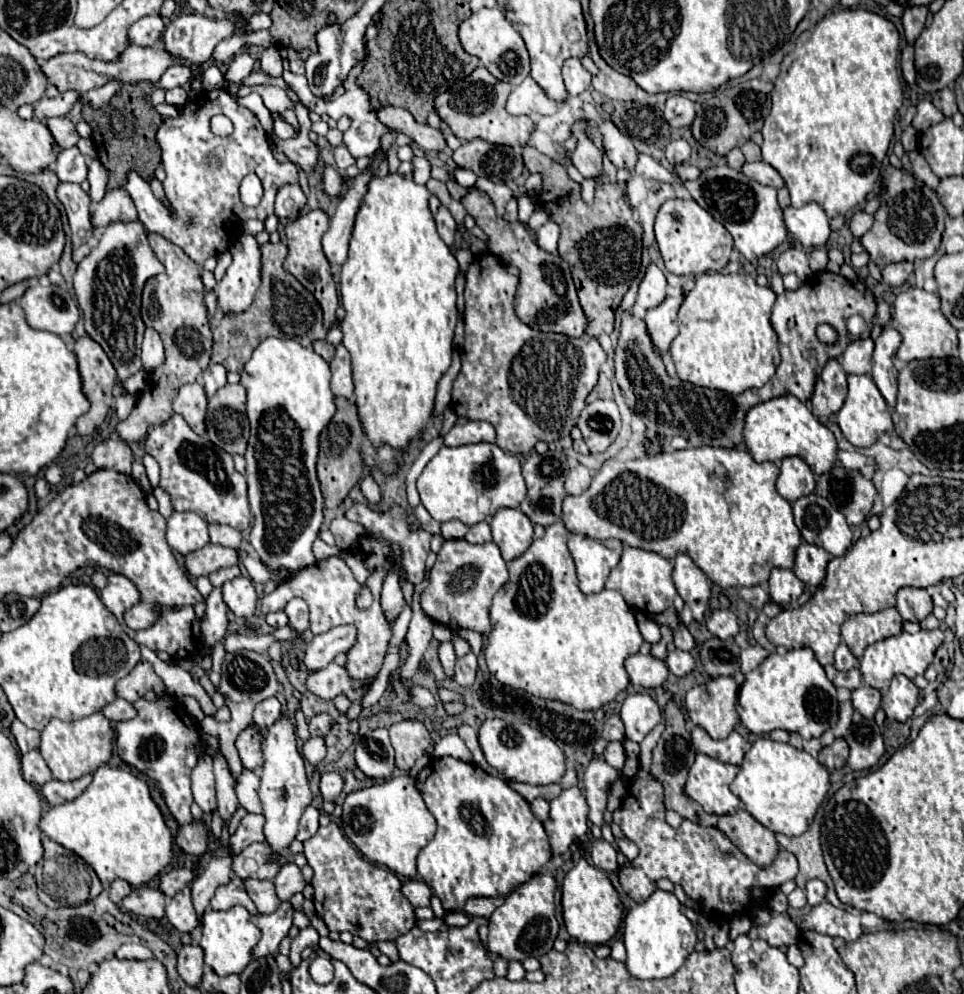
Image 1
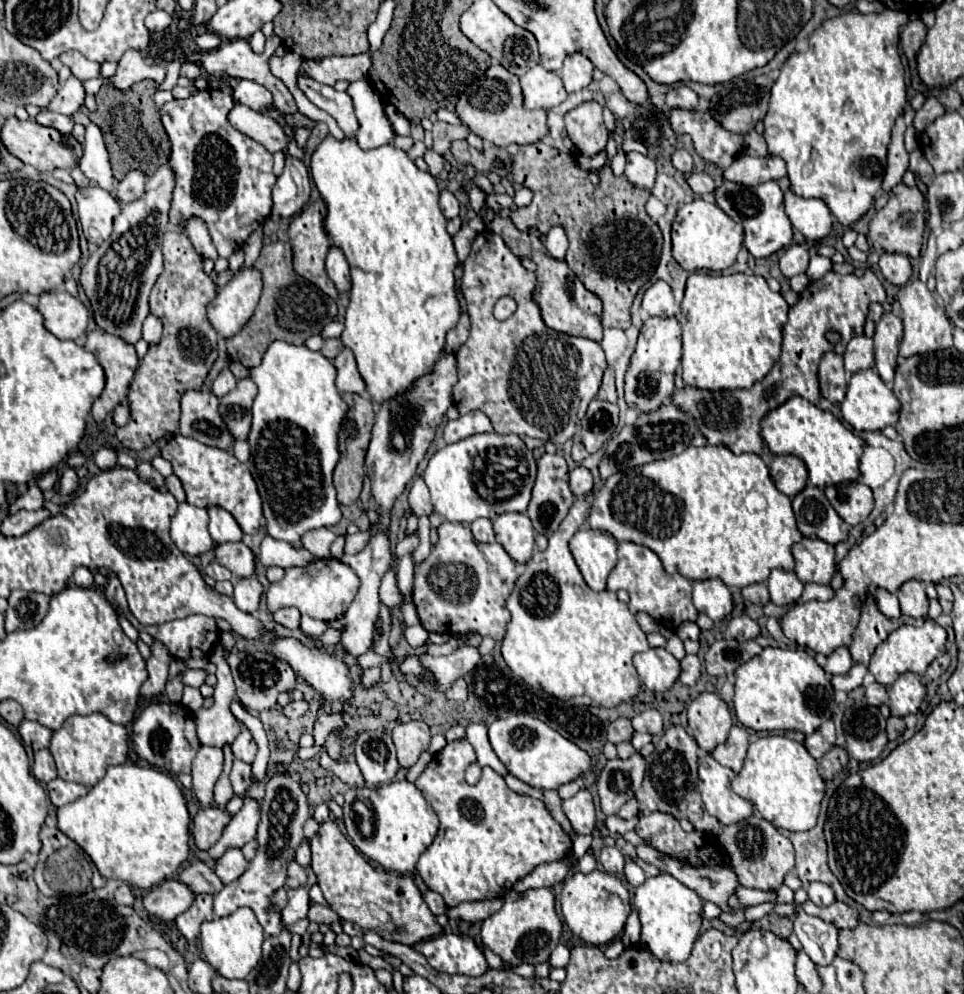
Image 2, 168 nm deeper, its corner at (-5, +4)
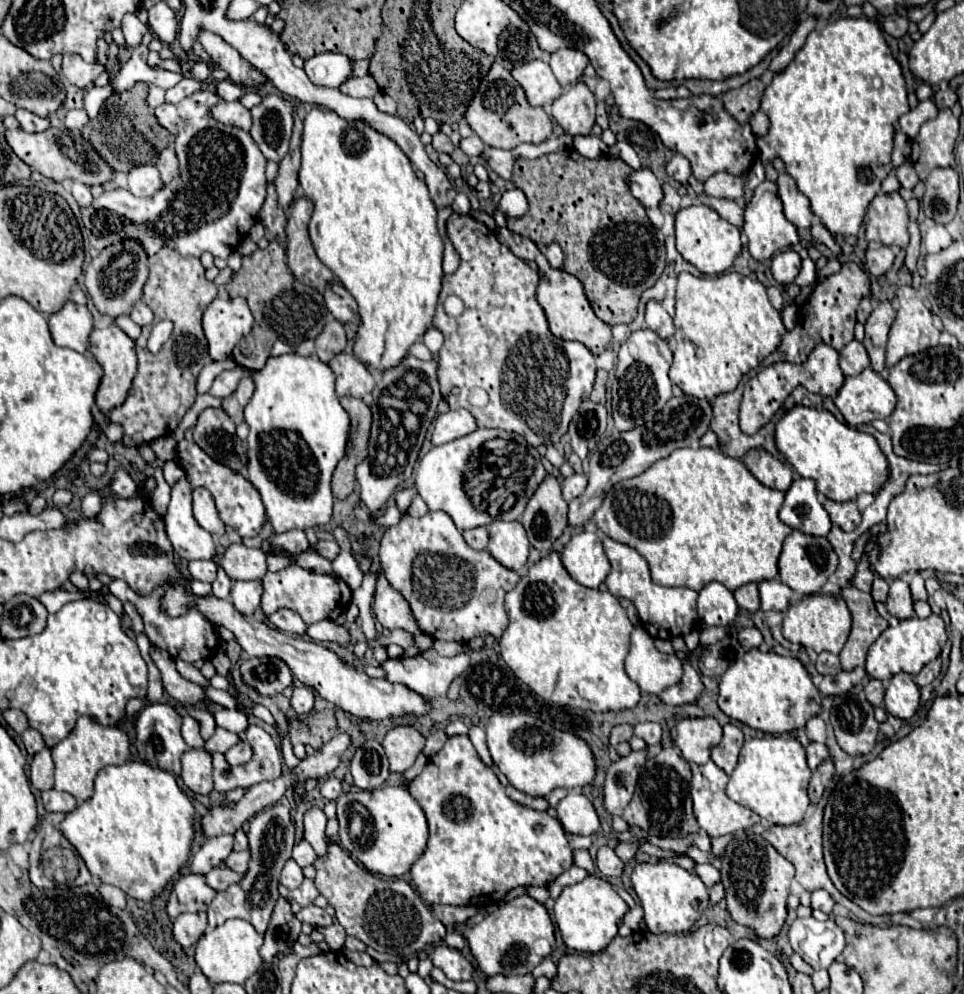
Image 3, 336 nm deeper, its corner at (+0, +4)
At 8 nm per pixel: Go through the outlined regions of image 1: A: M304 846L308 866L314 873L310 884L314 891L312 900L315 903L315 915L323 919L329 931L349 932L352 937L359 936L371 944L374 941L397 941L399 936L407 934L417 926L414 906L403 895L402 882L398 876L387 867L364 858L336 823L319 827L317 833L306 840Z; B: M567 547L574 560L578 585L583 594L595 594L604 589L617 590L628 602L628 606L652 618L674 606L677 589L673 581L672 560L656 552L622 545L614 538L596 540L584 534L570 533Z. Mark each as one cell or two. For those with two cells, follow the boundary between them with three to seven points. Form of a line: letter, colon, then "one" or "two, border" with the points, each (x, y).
A: one
B: two, border (622, 545), (620, 557), (608, 573), (603, 585), (604, 588)

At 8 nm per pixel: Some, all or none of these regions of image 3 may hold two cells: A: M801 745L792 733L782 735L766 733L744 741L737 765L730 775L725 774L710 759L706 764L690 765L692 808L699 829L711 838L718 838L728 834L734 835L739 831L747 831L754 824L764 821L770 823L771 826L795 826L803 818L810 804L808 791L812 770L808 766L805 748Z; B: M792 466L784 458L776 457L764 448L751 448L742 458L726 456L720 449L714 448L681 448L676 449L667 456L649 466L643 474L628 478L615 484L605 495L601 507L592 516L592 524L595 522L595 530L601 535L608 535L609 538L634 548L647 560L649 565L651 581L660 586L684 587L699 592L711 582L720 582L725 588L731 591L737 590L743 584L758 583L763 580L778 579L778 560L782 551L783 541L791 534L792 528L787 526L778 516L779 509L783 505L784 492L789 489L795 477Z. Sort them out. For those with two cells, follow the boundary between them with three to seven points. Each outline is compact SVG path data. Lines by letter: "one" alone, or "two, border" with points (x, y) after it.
A: two, border (729, 775), (725, 786), (726, 795), (739, 804), (751, 809), (763, 821)
B: two, border (740, 458), (740, 461), (762, 483), (783, 493)

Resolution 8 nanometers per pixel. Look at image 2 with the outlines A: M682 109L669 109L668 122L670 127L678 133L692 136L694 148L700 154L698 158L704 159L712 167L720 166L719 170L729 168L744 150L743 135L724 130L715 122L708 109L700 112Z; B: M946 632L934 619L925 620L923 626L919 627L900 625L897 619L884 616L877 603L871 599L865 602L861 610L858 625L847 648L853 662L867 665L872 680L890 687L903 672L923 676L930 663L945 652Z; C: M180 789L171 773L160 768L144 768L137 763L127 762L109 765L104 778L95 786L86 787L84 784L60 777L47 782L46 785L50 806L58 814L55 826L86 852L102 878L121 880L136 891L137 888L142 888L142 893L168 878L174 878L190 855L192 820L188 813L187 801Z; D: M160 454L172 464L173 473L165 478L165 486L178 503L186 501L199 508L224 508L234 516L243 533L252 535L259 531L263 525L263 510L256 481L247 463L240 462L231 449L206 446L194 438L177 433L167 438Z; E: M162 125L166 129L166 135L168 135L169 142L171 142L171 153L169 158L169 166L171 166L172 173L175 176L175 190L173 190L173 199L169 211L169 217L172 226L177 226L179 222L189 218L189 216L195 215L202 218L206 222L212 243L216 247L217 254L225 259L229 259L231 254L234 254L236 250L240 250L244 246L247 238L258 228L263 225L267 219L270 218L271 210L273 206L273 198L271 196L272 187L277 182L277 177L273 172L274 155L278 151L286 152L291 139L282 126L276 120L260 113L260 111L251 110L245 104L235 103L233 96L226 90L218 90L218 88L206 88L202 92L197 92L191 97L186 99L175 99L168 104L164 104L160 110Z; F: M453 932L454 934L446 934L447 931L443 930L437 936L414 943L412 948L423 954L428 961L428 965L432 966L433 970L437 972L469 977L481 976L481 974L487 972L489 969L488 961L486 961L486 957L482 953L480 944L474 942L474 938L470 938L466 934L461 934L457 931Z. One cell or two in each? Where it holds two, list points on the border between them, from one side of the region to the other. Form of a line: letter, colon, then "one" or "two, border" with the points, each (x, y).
A: one
B: two, border (899, 624), (874, 649), (867, 664)
C: two, border (89, 787), (83, 795), (74, 801), (61, 805), (55, 810)
D: two, border (172, 473), (179, 479), (186, 500)
E: two, border (235, 103), (229, 110), (227, 119), (236, 128), (258, 141), (273, 155)
F: one

